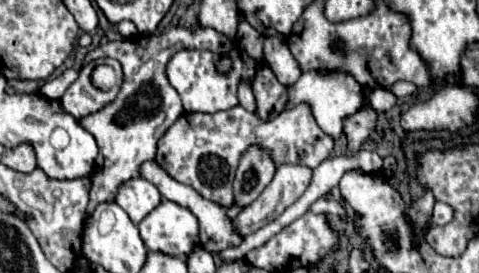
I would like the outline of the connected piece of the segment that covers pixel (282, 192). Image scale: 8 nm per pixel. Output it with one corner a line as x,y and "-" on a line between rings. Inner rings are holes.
284,163
276,169
274,179
270,185
260,193
260,197
242,209
242,213
234,219
234,227
242,233
254,233
264,223
268,225
276,217
284,213
286,207
290,207
310,185
312,169
302,165
290,165

